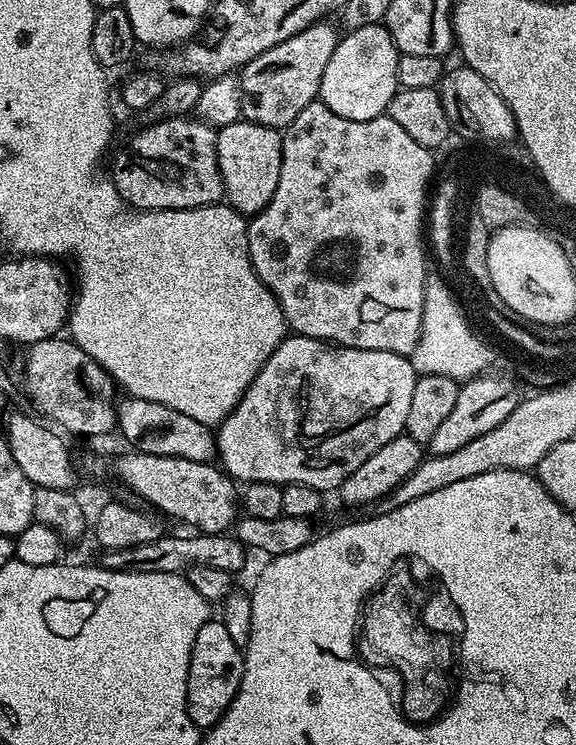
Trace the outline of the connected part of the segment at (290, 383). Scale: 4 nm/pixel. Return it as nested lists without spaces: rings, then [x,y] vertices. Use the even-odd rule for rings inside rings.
[[[289,335],[281,340],[280,345],[272,351],[271,358],[260,367],[260,372],[252,379],[251,386],[244,392],[240,405],[224,420],[223,424],[219,425],[215,433],[219,467],[236,482],[281,486],[301,484],[321,490],[339,489],[341,482],[350,474],[354,474],[354,470],[358,470],[358,466],[362,466],[366,458],[370,458],[378,449],[386,446],[386,442],[390,442],[405,431],[410,414],[410,398],[414,398],[414,386],[417,379],[418,373],[411,359],[407,356],[399,356],[396,352],[362,351],[360,348],[343,346],[335,348],[325,346],[321,341],[311,340],[308,336]]]

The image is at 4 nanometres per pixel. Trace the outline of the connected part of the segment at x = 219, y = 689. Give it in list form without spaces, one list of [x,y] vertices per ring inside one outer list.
[[[205,619],[202,630],[198,630],[198,638],[194,638],[188,667],[188,713],[197,728],[213,728],[224,717],[225,710],[240,689],[243,673],[242,649],[230,638],[223,619]]]

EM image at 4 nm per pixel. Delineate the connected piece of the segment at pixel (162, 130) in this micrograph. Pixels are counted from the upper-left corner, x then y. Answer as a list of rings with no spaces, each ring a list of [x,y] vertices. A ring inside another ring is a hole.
[[[196,118],[169,119],[158,121],[155,124],[149,124],[141,127],[139,130],[141,132],[132,140],[132,153],[128,156],[128,165],[125,168],[118,169],[116,180],[114,179],[116,192],[133,209],[147,210],[149,212],[177,212],[178,210],[186,210],[187,208],[207,208],[209,204],[218,204],[225,199],[224,179],[220,173],[218,158],[216,157],[216,132],[208,124]]]

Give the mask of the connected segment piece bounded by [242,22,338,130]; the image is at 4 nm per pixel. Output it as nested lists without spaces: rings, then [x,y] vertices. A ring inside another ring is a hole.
[[[317,22],[264,53],[264,73],[253,80],[243,81],[243,115],[253,124],[277,130],[286,129],[312,100],[319,97],[322,74],[326,74],[326,66],[337,43],[338,32],[335,32],[328,22]]]

